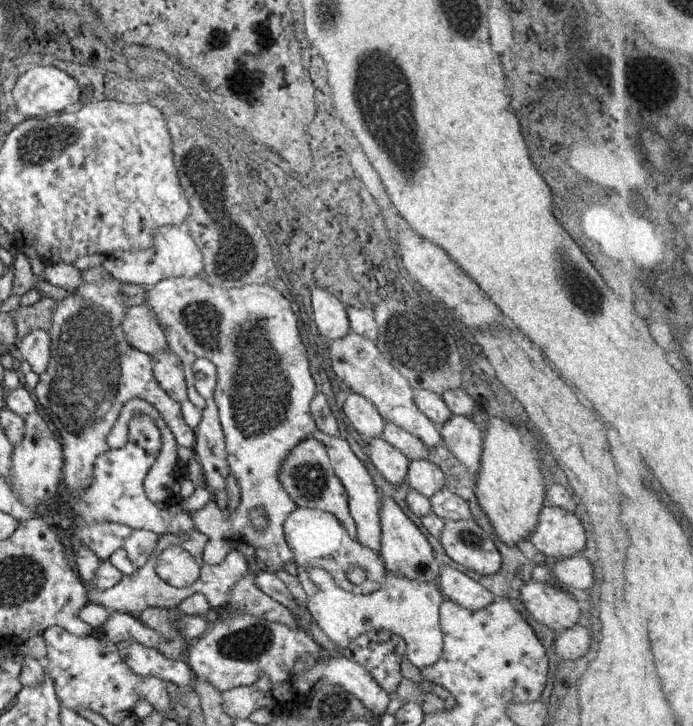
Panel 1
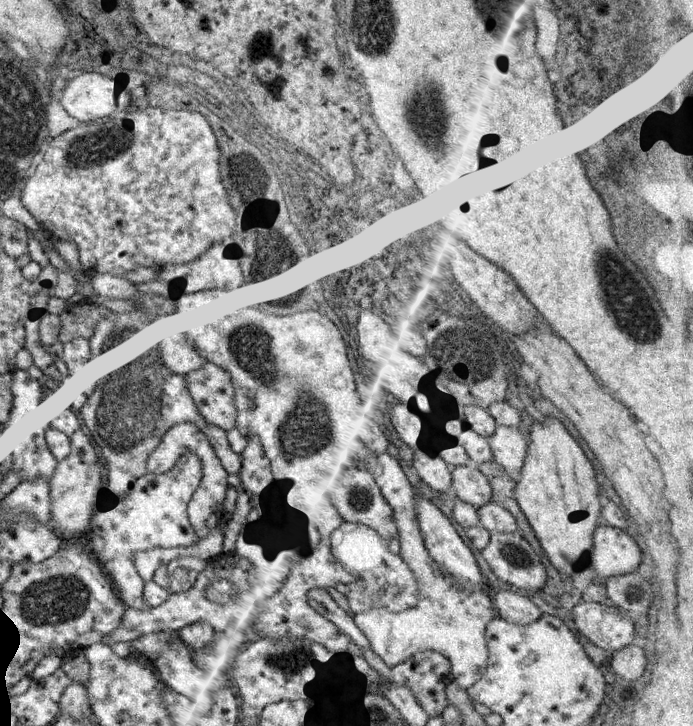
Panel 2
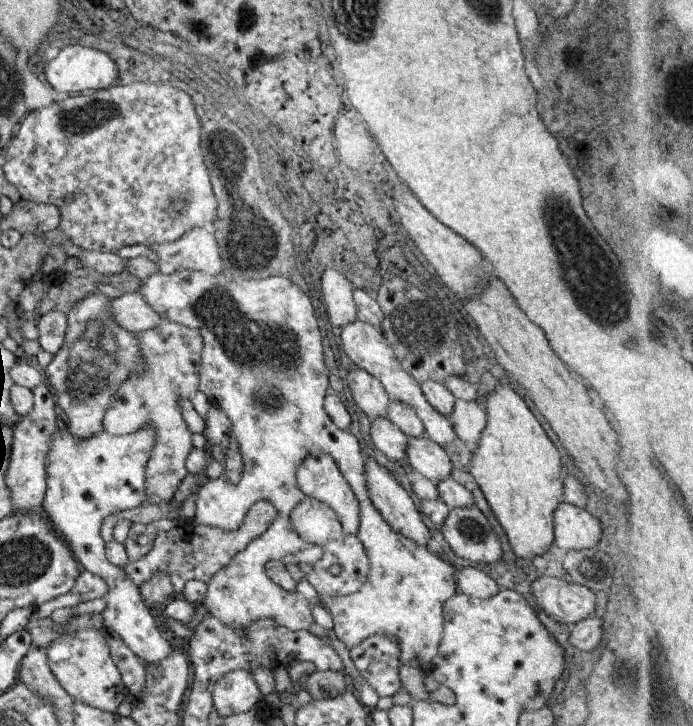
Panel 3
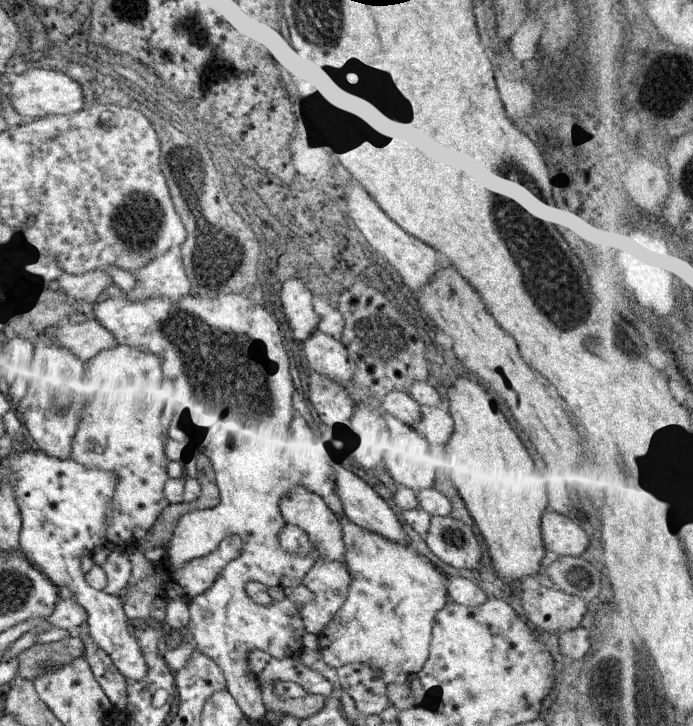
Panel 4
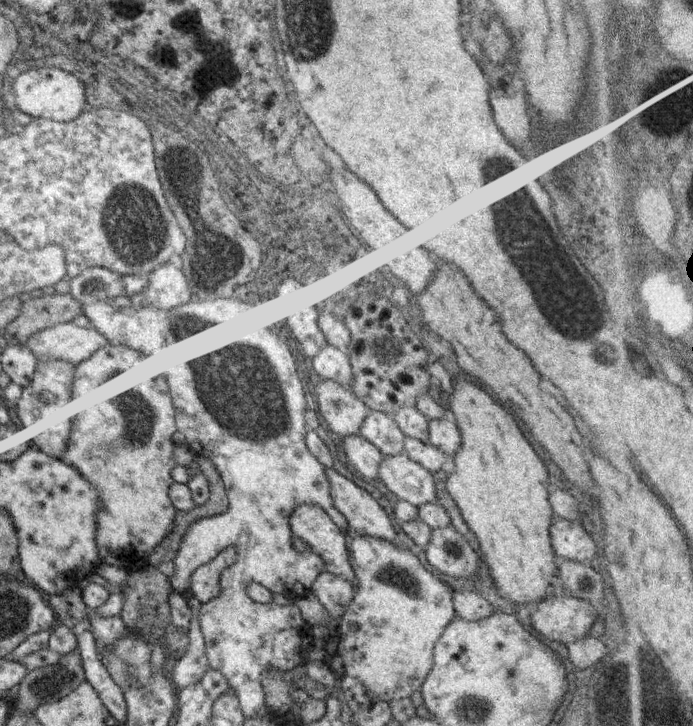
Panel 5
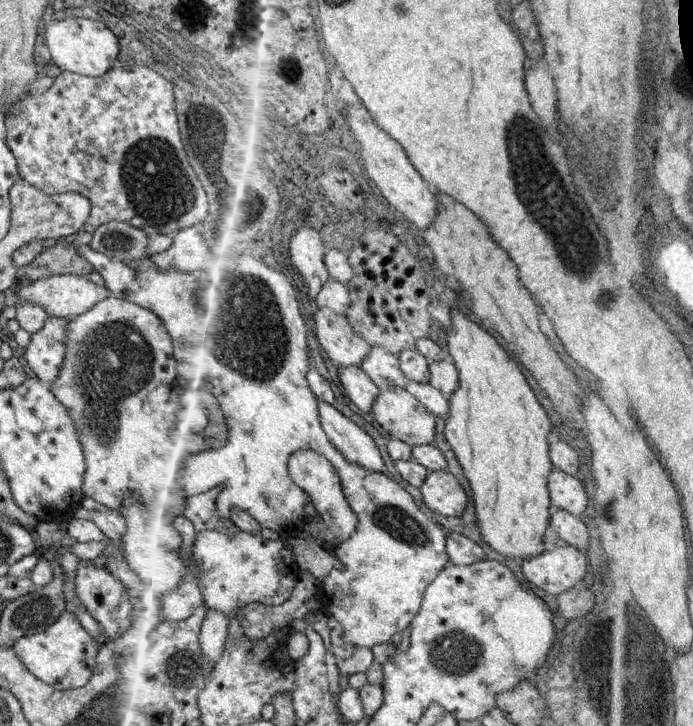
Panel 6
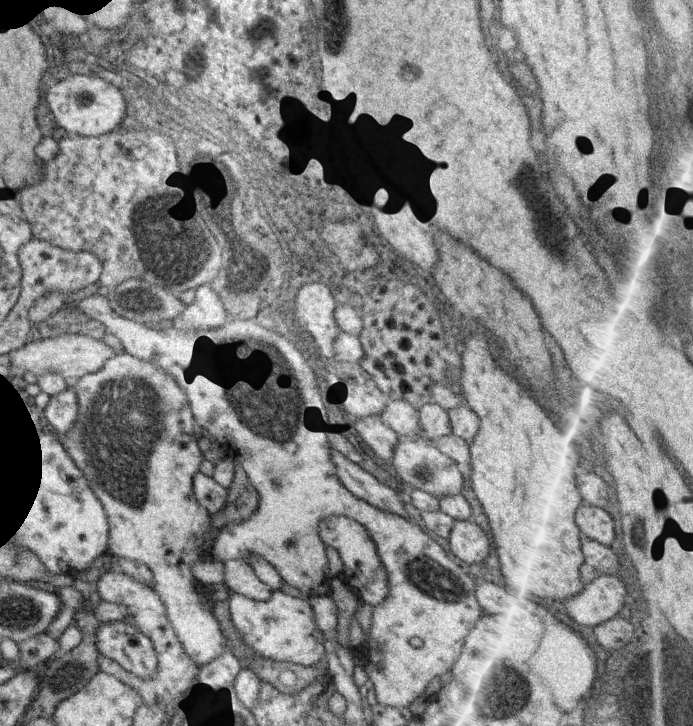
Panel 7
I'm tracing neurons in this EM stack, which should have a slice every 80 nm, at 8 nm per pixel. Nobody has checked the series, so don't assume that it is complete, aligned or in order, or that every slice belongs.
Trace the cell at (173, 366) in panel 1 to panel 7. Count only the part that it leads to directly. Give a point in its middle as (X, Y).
(135, 440)

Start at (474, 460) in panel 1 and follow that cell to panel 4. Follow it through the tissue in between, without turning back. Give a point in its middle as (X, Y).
(436, 425)

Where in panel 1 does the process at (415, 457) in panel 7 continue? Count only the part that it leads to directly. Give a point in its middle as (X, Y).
(422, 476)

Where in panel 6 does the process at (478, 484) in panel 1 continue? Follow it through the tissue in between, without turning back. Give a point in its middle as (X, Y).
(497, 427)

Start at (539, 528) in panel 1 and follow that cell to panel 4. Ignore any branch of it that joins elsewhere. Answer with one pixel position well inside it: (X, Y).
(560, 535)

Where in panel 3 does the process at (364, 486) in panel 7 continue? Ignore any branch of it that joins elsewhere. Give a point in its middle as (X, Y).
(397, 508)

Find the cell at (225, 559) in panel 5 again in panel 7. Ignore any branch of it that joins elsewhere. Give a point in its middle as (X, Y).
(239, 579)

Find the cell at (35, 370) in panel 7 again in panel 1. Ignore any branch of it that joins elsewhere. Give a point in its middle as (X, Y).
(140, 327)

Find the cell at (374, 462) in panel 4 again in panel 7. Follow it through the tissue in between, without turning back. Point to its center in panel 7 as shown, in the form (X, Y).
(379, 438)

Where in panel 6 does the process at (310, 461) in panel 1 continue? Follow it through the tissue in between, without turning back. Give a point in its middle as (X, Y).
(313, 474)

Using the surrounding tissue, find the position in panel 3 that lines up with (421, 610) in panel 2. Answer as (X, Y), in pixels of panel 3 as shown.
(378, 585)

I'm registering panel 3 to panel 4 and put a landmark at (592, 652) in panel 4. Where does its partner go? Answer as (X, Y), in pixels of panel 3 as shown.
(608, 642)

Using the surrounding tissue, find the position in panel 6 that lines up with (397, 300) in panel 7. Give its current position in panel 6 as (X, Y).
(385, 247)

